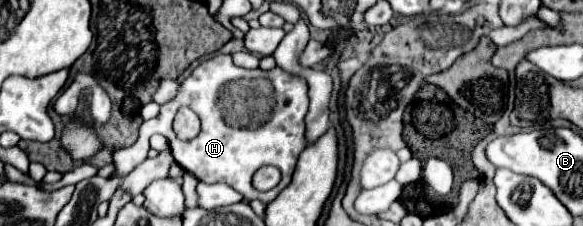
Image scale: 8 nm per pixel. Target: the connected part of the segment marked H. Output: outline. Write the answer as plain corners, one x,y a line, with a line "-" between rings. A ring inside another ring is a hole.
218,53
216,57
210,57
208,61
200,63
190,73
190,77
186,77
180,83
180,91
176,99
162,105
160,115
156,119
142,123
138,141
134,145
114,153
114,163
116,163
114,175
126,177
136,165
140,165
146,159
150,149
148,147
150,135
164,133
164,137
170,141
174,161
182,169
194,173
204,183
226,183
238,193
242,193
246,201
260,199
266,205
284,187
288,187
298,155
308,145
306,123
304,123
306,111
308,111
306,91
308,87
300,77
292,77
278,67
272,71
262,71
262,69
246,71
242,67
236,67
230,55
-
182,105
190,107
200,117
200,123
202,123
200,133
192,141
180,141
176,139
172,131
176,109
-
272,113
274,113
274,125
266,125
-
262,165
274,165
282,173
280,185
276,185
274,189
266,193
256,191
252,187
252,175

